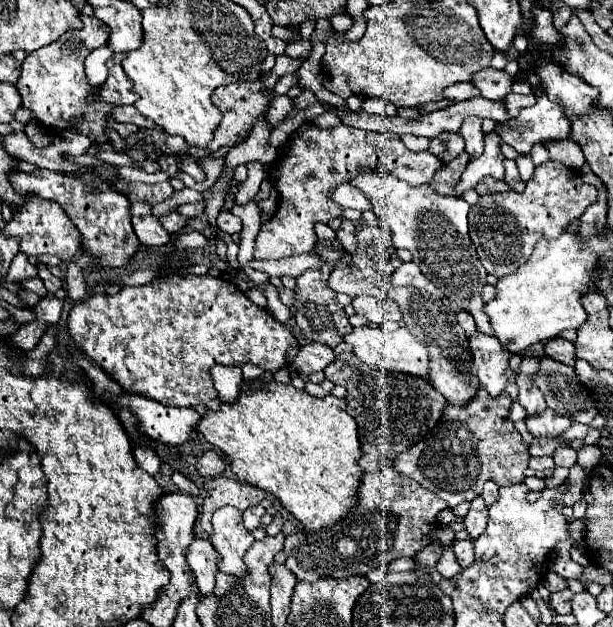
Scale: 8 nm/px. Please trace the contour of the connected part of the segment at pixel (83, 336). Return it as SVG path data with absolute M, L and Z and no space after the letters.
M167 275L137 287L123 287L117 295L93 295L69 313L69 335L125 391L133 391L173 407L197 407L217 397L209 369L217 363L237 365L251 361L265 371L285 367L285 353L297 339L267 309L251 303L233 283L211 275Z

